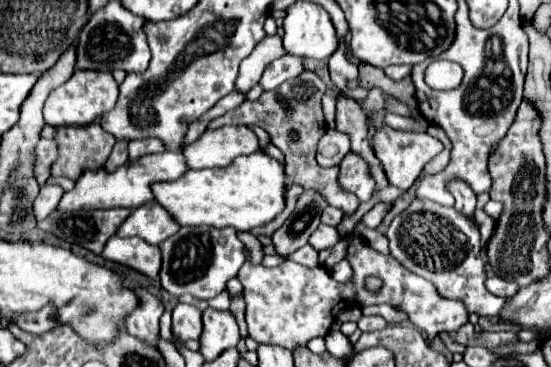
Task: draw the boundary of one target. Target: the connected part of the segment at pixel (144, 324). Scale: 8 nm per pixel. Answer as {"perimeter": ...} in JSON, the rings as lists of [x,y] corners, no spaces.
{"perimeter":[[[136,289],[136,293],[138,293],[138,297],[142,297],[142,305],[138,307],[138,311],[134,311],[126,317],[126,329],[132,337],[158,349],[160,317],[164,313],[164,305],[158,297],[154,297],[146,289]]]}

